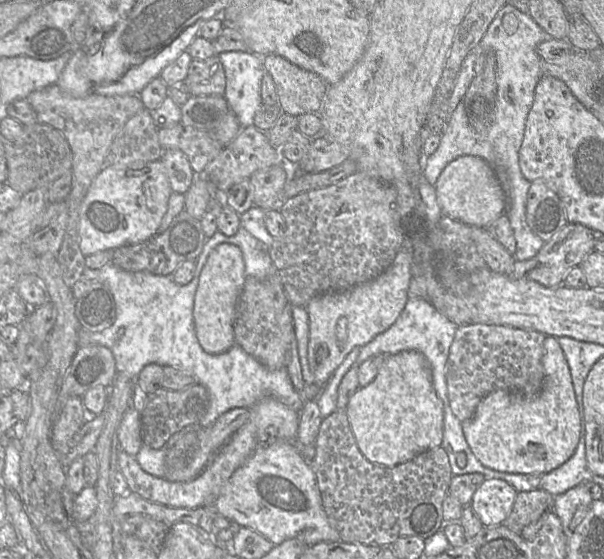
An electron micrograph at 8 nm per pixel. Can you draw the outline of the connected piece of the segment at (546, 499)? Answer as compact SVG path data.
M542 488L518 492L511 514L503 523L512 532L521 535L523 529L535 523L547 511L552 510L555 496Z

